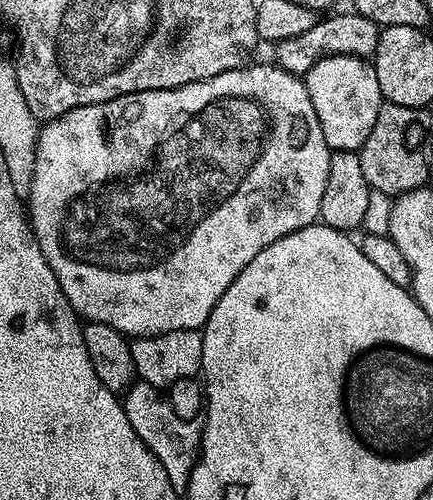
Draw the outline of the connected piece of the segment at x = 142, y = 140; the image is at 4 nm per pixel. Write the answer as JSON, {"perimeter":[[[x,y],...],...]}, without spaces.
{"perimeter":[[[271,62],[269,63],[270,64],[260,63],[257,67],[245,65],[233,71],[222,73],[218,77],[210,77],[209,79],[203,79],[200,83],[182,85],[174,89],[135,91],[133,95],[120,95],[117,99],[112,99],[108,103],[91,103],[85,107],[68,111],[65,115],[57,119],[47,120],[47,122],[41,126],[40,140],[36,146],[34,181],[28,186],[28,194],[26,196],[26,215],[32,224],[32,237],[38,241],[38,245],[40,246],[40,255],[46,257],[48,269],[54,273],[56,286],[59,287],[61,293],[64,294],[64,301],[72,306],[73,312],[75,312],[81,320],[90,323],[110,325],[114,329],[118,329],[124,335],[131,337],[133,340],[170,333],[172,330],[199,331],[203,328],[204,322],[210,317],[214,305],[218,305],[222,293],[226,293],[226,289],[230,289],[230,285],[234,285],[234,277],[238,277],[238,273],[242,273],[242,269],[246,269],[246,265],[250,265],[250,261],[254,261],[254,257],[258,257],[258,253],[262,253],[262,249],[266,249],[266,245],[274,245],[274,241],[286,237],[286,233],[294,233],[298,229],[309,227],[310,224],[319,220],[322,195],[326,193],[326,185],[328,184],[330,169],[332,168],[333,150],[328,146],[326,137],[322,135],[320,118],[314,109],[312,95],[308,91],[308,87],[304,83],[303,78],[299,75],[290,74],[285,67],[273,65]]]}

